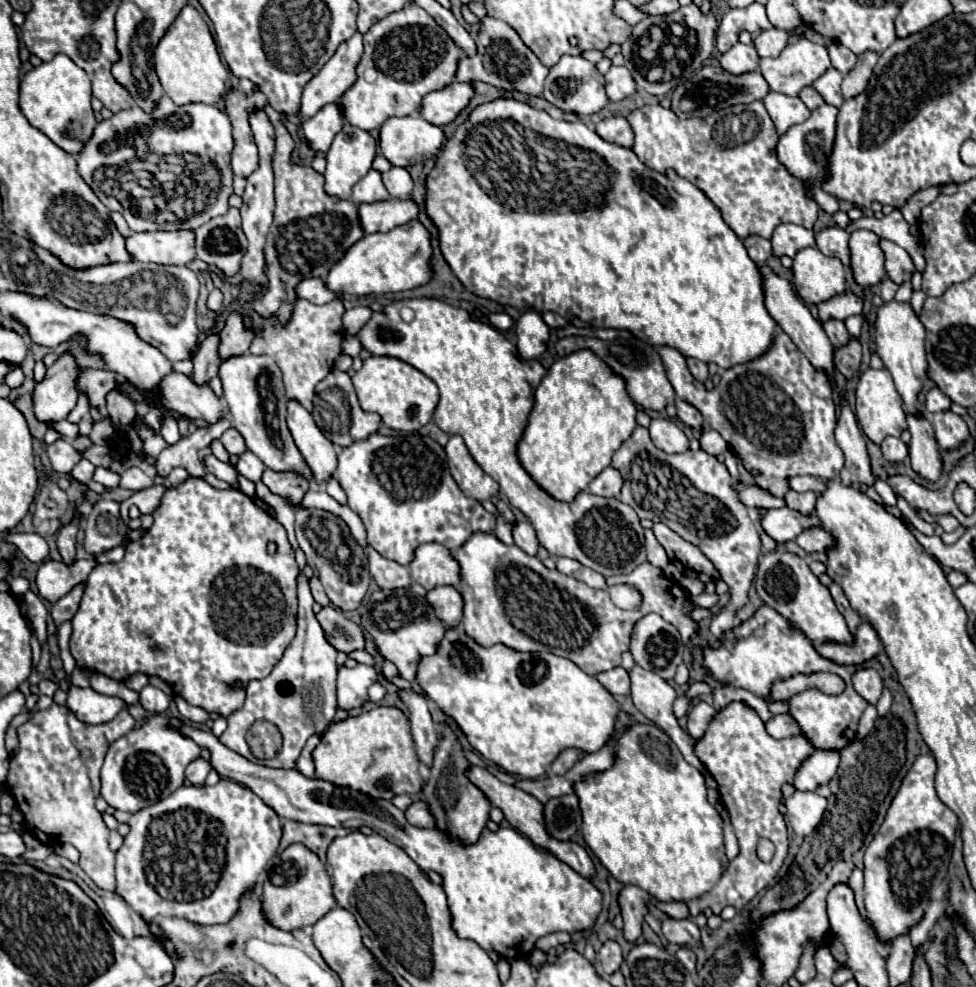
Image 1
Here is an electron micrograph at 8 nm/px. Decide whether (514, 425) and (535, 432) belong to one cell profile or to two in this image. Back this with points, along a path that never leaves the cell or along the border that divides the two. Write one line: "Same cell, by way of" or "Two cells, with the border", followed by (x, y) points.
Two cells, with the border (544, 378), (538, 388), (536, 388), (534, 409), (528, 418), (528, 425), (524, 430), (524, 435), (517, 449), (522, 466), (542, 487)

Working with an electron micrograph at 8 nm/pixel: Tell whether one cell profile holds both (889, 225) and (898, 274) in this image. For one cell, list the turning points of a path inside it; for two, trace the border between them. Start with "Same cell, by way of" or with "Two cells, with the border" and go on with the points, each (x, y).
Two cells, with the border (881, 239), (891, 240), (904, 248), (910, 255), (910, 258), (912, 258), (915, 270)

